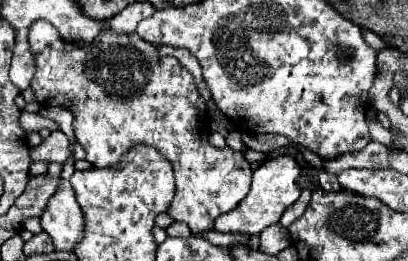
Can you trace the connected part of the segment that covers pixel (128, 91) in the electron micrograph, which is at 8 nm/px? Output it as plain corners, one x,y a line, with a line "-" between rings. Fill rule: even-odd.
37,20
37,22
31,26
29,44
31,44
31,50
33,50
33,54
35,54
35,62
37,62
37,72
35,72
35,78
33,78
33,82
31,82
31,88
33,88
33,92
35,92
35,98
37,98
39,102
43,100
43,102
47,102
47,104
51,104
51,106
63,106
63,108
67,108
67,110
73,112
73,118
75,118
75,120
73,120
75,136
77,136
79,144
85,148
87,160
89,160
93,166
97,166
97,168
113,166
113,164
119,160
119,156
121,156
123,152
131,150
135,144
149,144
149,146
155,146
155,148
157,148
165,158
169,158
169,162
173,164
173,172
175,172
175,180
177,180
177,192
175,192
175,198
173,198
173,202
171,202
169,214
171,214
177,222
185,222
185,224
191,228
191,232
193,232
195,236
201,236
203,232
213,230
215,218
221,216
221,214
225,214
225,212
229,212
229,210
233,210
233,208
247,196
247,190
249,190
249,162
243,158
243,152
231,150
231,148
227,148
227,146
225,146
225,148
215,148
215,146
209,144
209,112
207,112
207,106
205,106
205,102
203,102
201,96
199,96
199,90
197,90
197,84
195,84
193,76
189,74
187,68
183,68
183,66
177,62
177,58
163,58
163,56
159,56
159,54
157,54
157,48
151,46
149,42
141,40
137,34
123,34
123,36
119,36
119,34
115,34
115,32
111,32
111,30
101,32
101,34
97,36
97,40
95,40
91,46
87,46
87,48
79,48
77,44
71,46
71,42
61,42
61,40
59,40
57,30
55,30
49,22
41,22
41,20

